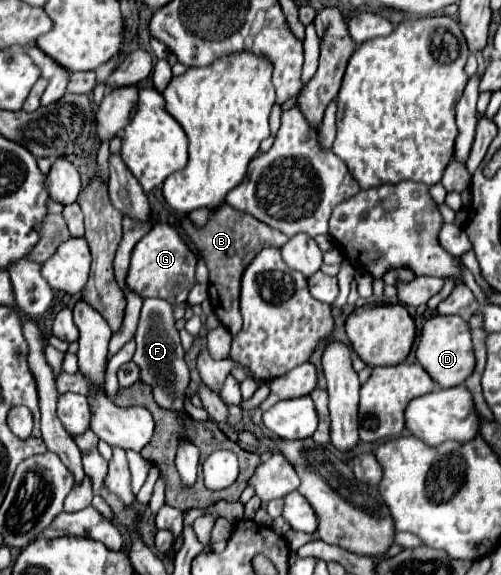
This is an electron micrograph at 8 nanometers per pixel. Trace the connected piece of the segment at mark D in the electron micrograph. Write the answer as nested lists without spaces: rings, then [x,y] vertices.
[[[433,316],[423,324],[421,342],[417,346],[417,362],[429,372],[439,388],[463,384],[475,372],[475,352],[471,344],[469,324],[461,316]]]

